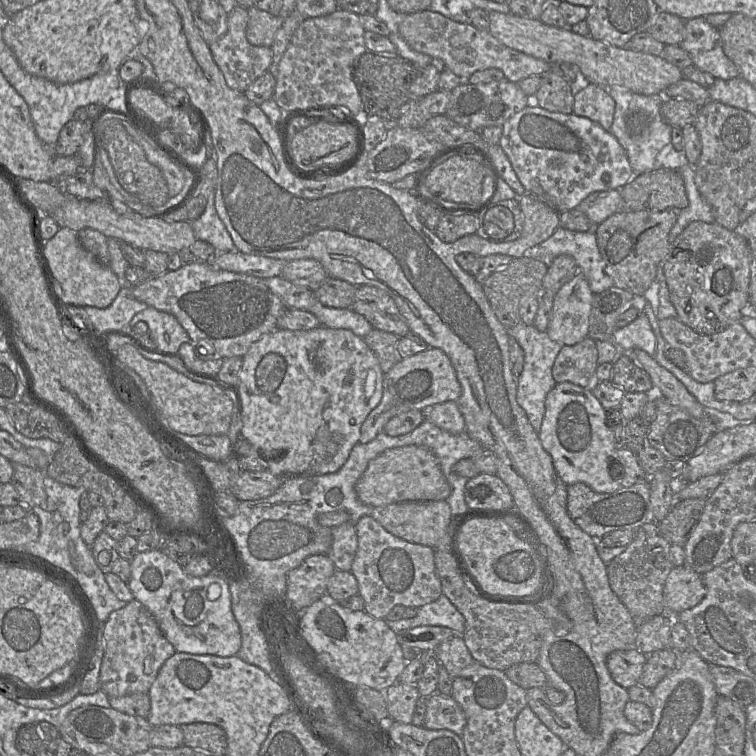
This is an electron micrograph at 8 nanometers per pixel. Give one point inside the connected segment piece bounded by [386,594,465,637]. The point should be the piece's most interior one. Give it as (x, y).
(441, 612)

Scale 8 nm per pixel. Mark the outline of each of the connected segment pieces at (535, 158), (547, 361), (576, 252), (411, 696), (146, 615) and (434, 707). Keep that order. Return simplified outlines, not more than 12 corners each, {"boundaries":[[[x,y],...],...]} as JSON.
{"boundaries":[[[530,102],[499,145],[559,213],[635,175],[616,137]],[[522,322],[517,403],[538,434],[562,345]],[[558,227],[524,253],[547,267],[574,259],[593,294],[614,286],[593,230]],[[395,682],[385,690],[391,720],[410,724],[417,685]],[[136,599],[103,623],[100,690],[148,693],[176,653]],[[451,696],[427,698],[424,728],[461,736],[464,711]]]}

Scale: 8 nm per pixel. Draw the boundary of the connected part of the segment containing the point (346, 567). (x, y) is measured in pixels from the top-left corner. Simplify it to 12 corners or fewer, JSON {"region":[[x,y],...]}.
{"region":[[355,526],[332,528],[327,556],[337,570],[350,572],[357,546]]}

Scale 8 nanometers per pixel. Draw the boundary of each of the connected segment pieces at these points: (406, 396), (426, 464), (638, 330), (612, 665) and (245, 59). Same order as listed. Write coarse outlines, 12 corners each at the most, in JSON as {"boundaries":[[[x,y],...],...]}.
{"boundaries":[[[429,348],[385,374],[383,395],[360,429],[360,444],[393,417],[457,401],[449,357]],[[416,445],[384,451],[355,485],[371,508],[446,500],[439,463]],[[643,312],[615,330],[623,353],[656,354],[656,337]],[[617,650],[607,658],[609,672],[625,689],[638,685],[647,656]],[[236,5],[210,44],[227,85],[244,92],[267,72],[271,47],[246,38],[248,9]]]}

